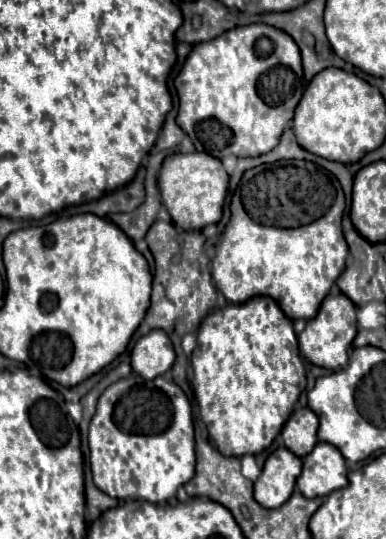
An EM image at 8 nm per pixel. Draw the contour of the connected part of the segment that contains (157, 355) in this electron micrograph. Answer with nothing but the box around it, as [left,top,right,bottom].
[132,330,176,378]

